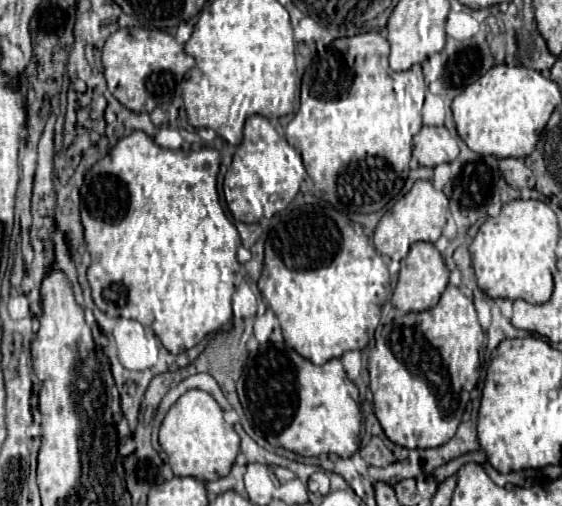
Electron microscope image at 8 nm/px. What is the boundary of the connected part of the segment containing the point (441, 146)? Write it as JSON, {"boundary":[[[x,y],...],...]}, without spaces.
{"boundary":[[[423,125],[413,137],[413,157],[417,157],[419,165],[437,167],[441,163],[451,163],[457,155],[459,145],[445,127]]]}

